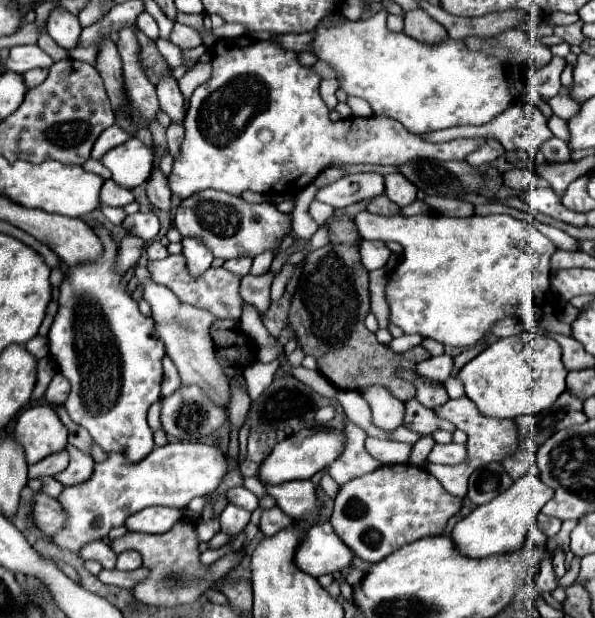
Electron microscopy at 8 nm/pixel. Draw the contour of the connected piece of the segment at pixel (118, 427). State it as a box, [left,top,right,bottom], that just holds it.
[49,221,165,463]

